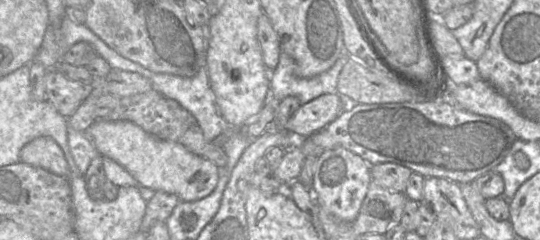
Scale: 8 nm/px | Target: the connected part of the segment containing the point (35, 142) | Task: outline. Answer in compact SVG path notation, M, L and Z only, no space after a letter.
M40 136L27 143L20 152L20 161L61 177L69 176L68 163L61 147L48 136Z

